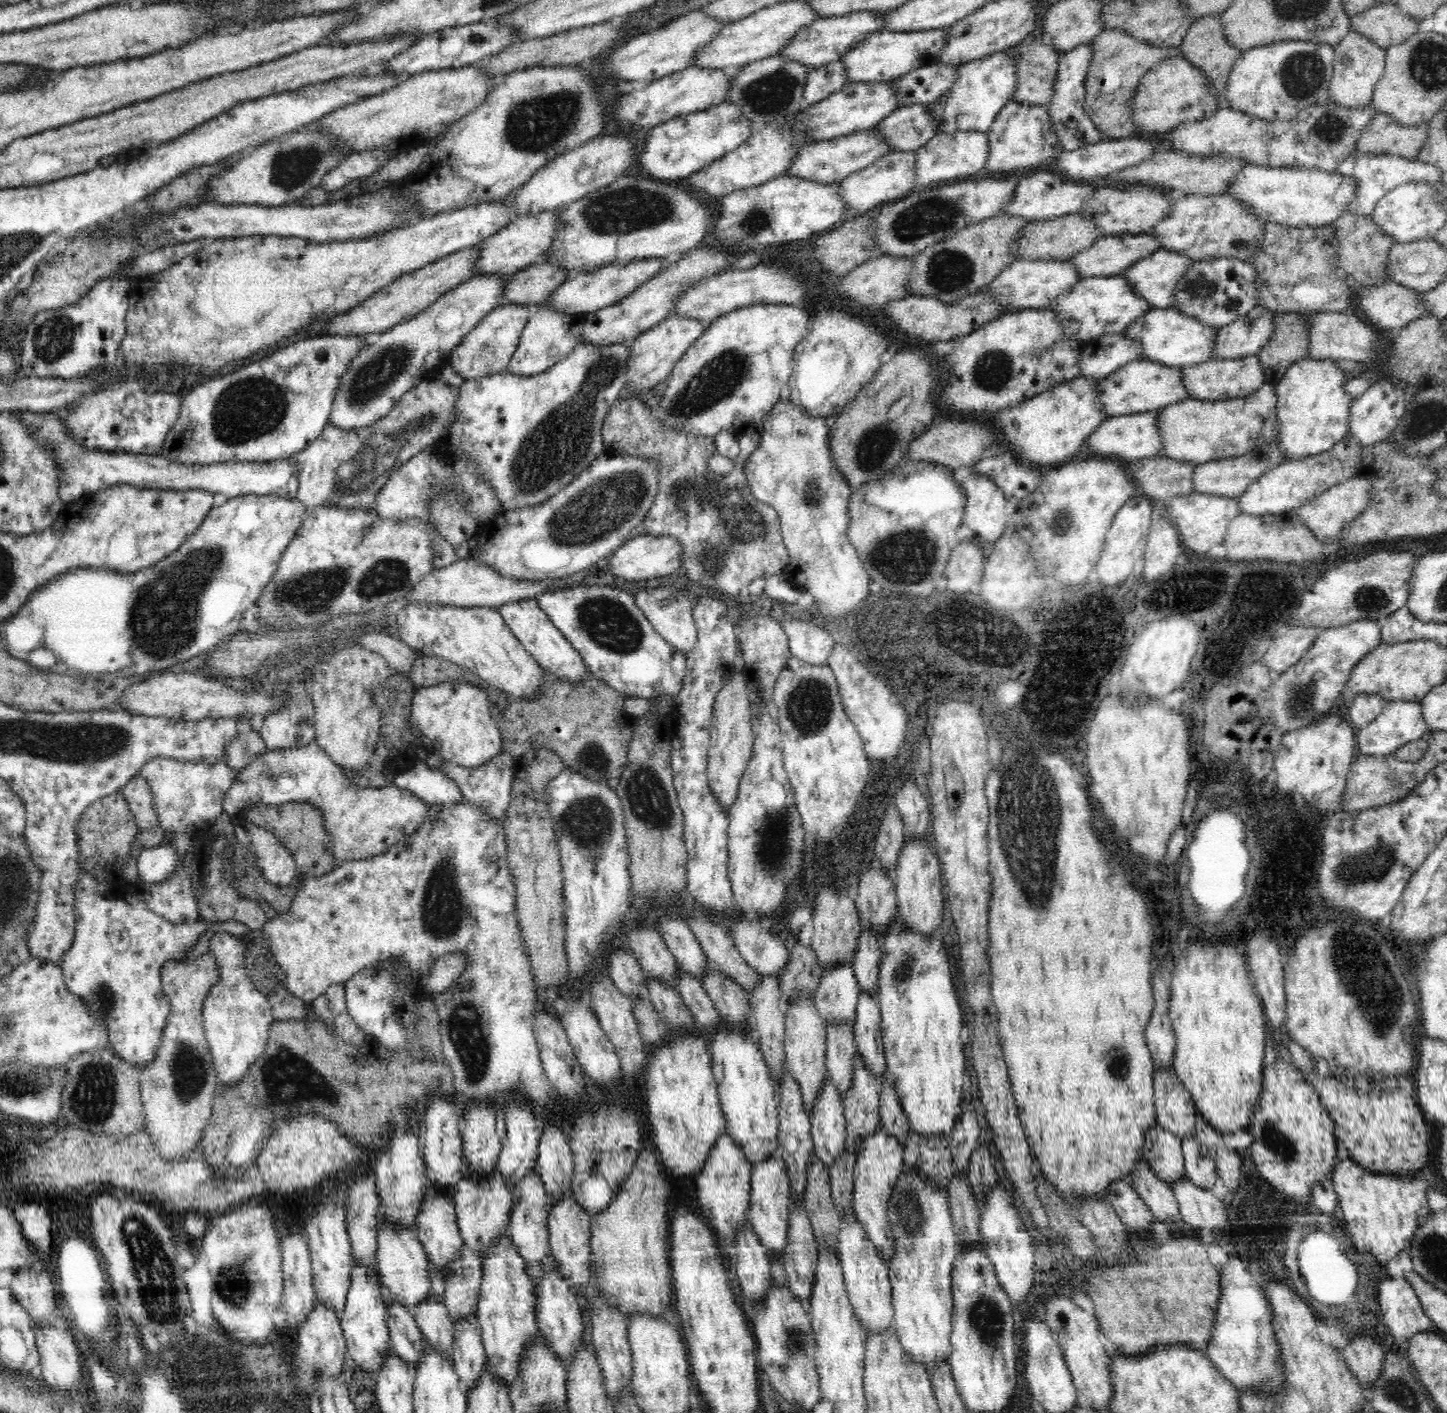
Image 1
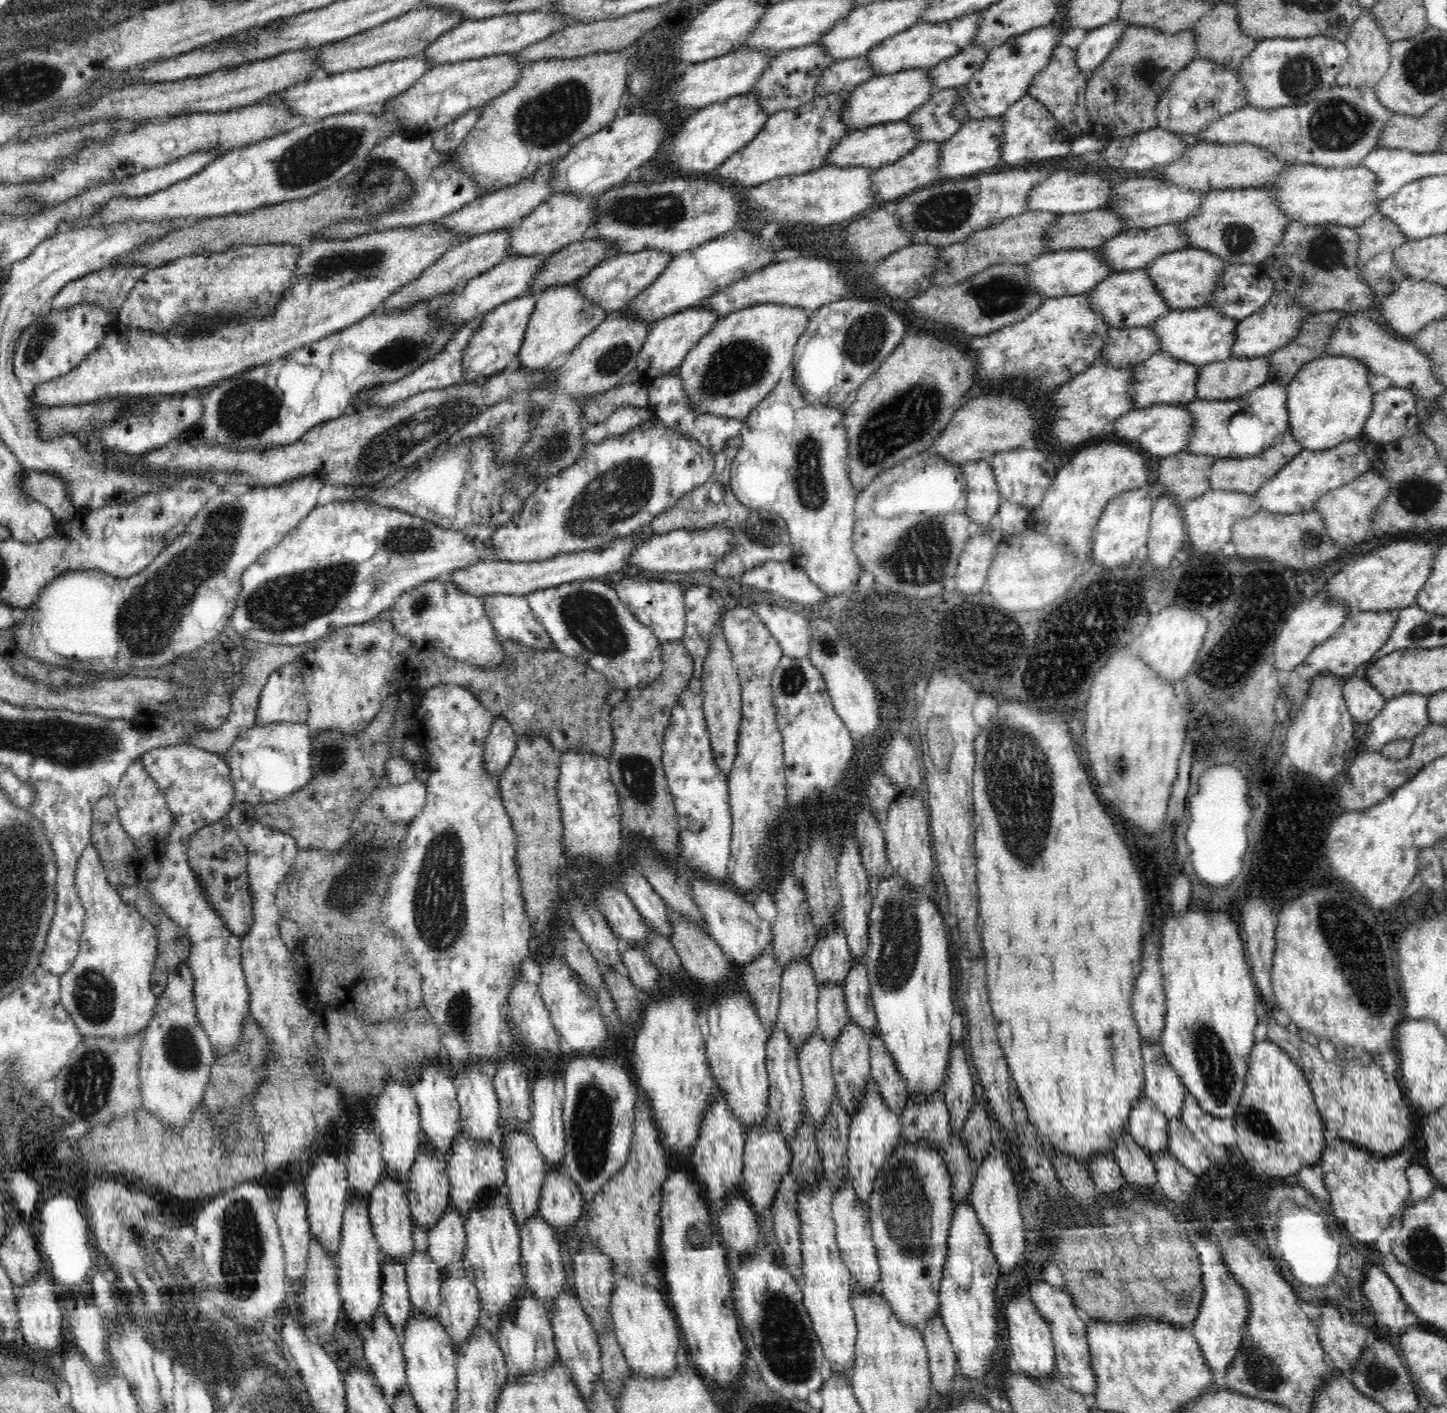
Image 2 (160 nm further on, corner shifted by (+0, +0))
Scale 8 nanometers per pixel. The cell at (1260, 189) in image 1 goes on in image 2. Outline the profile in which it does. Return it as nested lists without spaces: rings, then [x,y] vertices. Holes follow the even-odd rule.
[[[1296,163],[1278,177],[1271,186],[1277,190],[1278,207],[1288,215],[1288,220],[1306,224],[1336,223],[1356,229],[1379,211],[1381,200],[1375,194],[1376,173],[1362,164],[1343,169]]]

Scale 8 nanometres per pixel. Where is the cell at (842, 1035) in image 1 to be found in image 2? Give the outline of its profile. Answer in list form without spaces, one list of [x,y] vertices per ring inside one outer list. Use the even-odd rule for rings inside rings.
[[[822,983],[818,987],[817,1019],[819,1030],[830,1045],[847,1023],[849,1014],[842,985]]]

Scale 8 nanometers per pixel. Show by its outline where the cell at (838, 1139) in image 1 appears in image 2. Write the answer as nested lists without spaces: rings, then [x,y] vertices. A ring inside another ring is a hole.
[[[819,1029],[814,1030],[799,1048],[797,1061],[803,1081],[805,1111],[818,1128],[830,1112],[830,1103],[837,1095],[831,1067],[831,1048]]]

